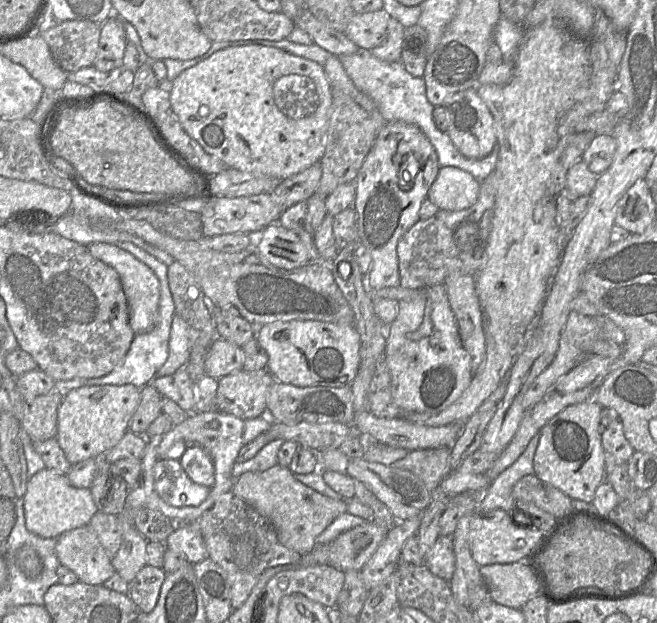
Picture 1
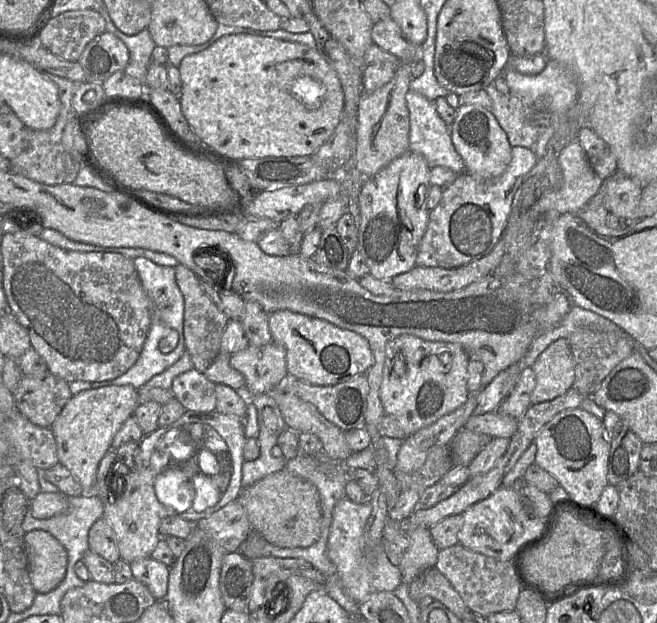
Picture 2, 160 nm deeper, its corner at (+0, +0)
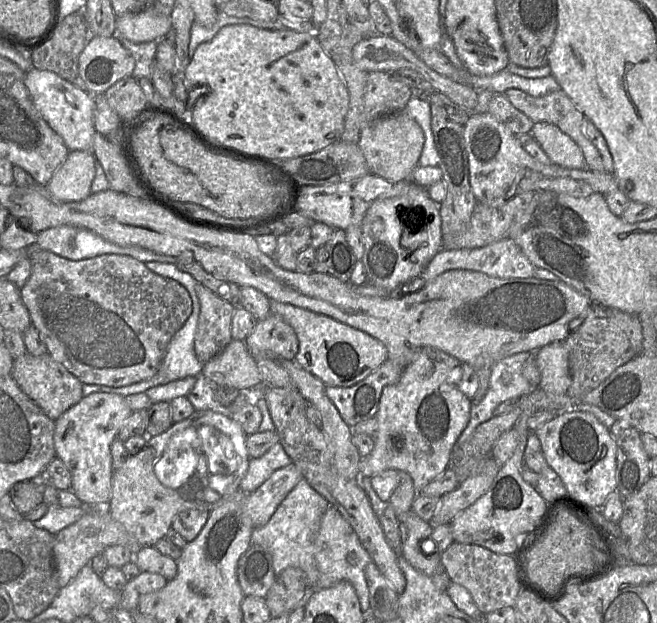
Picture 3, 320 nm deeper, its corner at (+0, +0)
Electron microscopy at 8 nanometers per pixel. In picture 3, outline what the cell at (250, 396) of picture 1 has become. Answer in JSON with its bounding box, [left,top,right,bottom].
[245,313,299,360]

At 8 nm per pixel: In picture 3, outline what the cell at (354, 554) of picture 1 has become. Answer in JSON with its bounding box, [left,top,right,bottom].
[359,348,471,494]

